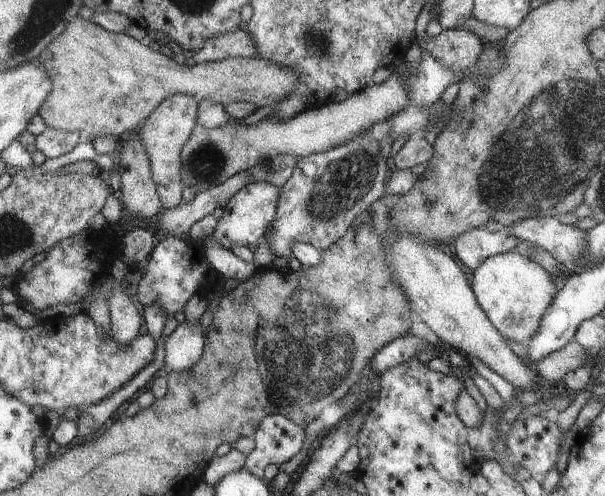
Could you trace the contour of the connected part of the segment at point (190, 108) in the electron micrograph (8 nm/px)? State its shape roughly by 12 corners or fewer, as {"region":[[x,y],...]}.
{"region":[[167,96],[138,131],[165,210],[182,204],[180,150],[198,96]]}

